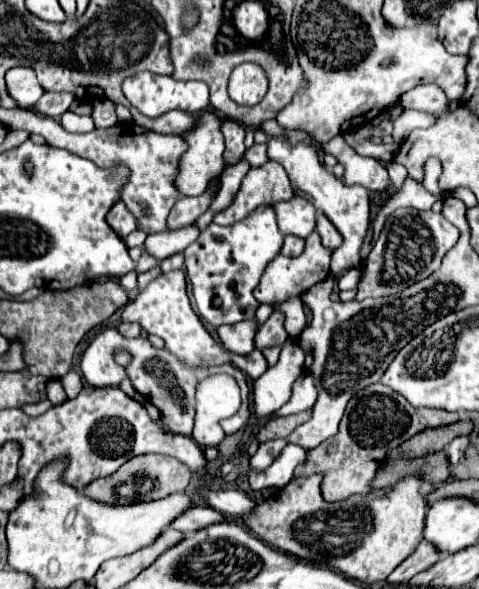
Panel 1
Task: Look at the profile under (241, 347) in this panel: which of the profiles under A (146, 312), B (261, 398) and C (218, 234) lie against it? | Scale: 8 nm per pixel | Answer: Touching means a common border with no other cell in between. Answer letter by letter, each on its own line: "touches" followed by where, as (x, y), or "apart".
A: touches (235, 352)
B: apart
C: touches (236, 322)

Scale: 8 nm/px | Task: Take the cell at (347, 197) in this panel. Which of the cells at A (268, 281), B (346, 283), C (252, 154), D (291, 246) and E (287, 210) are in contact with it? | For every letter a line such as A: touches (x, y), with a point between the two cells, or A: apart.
A: touches (330, 263)
B: touches (346, 270)
C: touches (266, 152)
D: apart
E: touches (308, 199)

